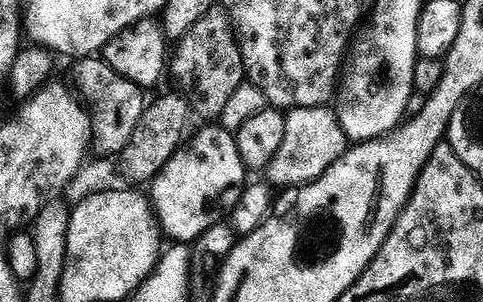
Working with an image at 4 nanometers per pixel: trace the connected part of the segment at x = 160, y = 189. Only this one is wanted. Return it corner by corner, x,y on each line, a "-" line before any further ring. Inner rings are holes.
205,125
201,132
193,140
186,142
178,149
166,165
152,180
153,195
151,202
157,216
157,222
170,240
186,245
193,245
205,231
211,229
215,224
222,222
221,215
234,208
241,192
247,183
247,168
245,162
239,157
237,140
234,132
224,131
221,125

